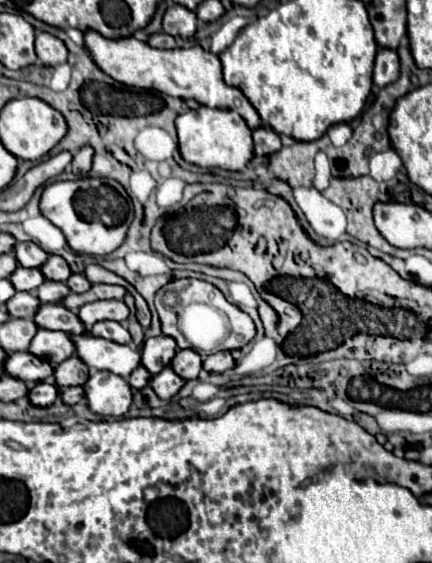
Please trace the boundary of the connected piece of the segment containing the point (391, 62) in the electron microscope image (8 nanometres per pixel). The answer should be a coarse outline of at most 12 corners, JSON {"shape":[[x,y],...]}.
{"shape":[[379,48],[373,82],[383,88],[399,78],[395,50]]}

